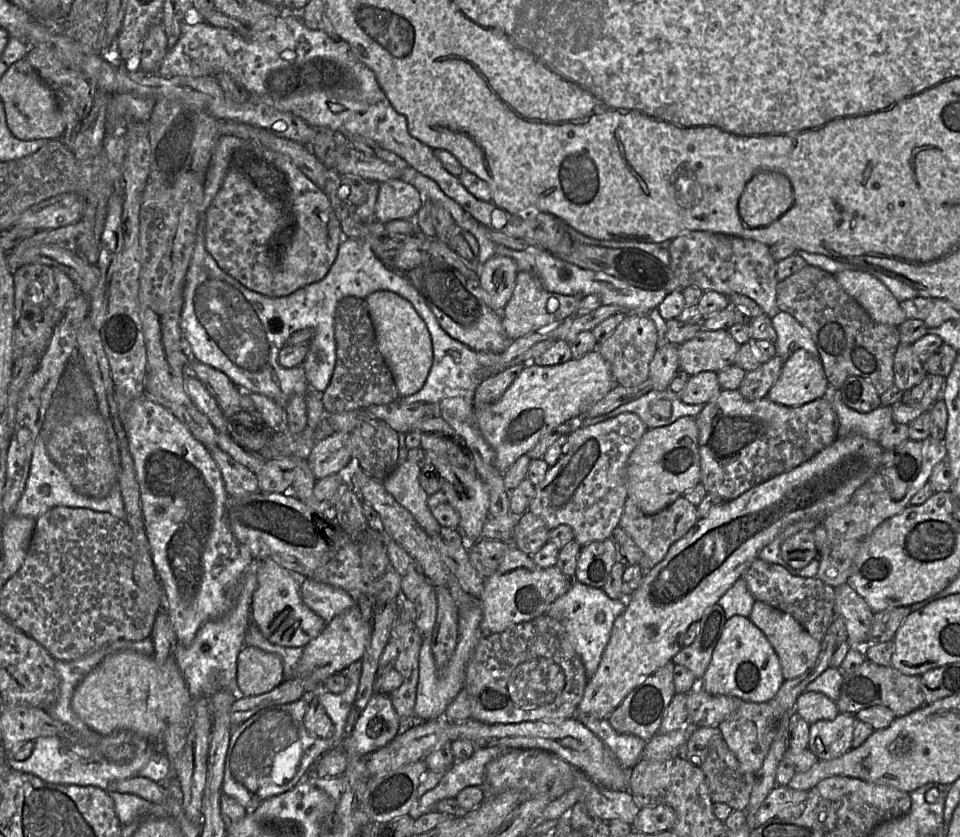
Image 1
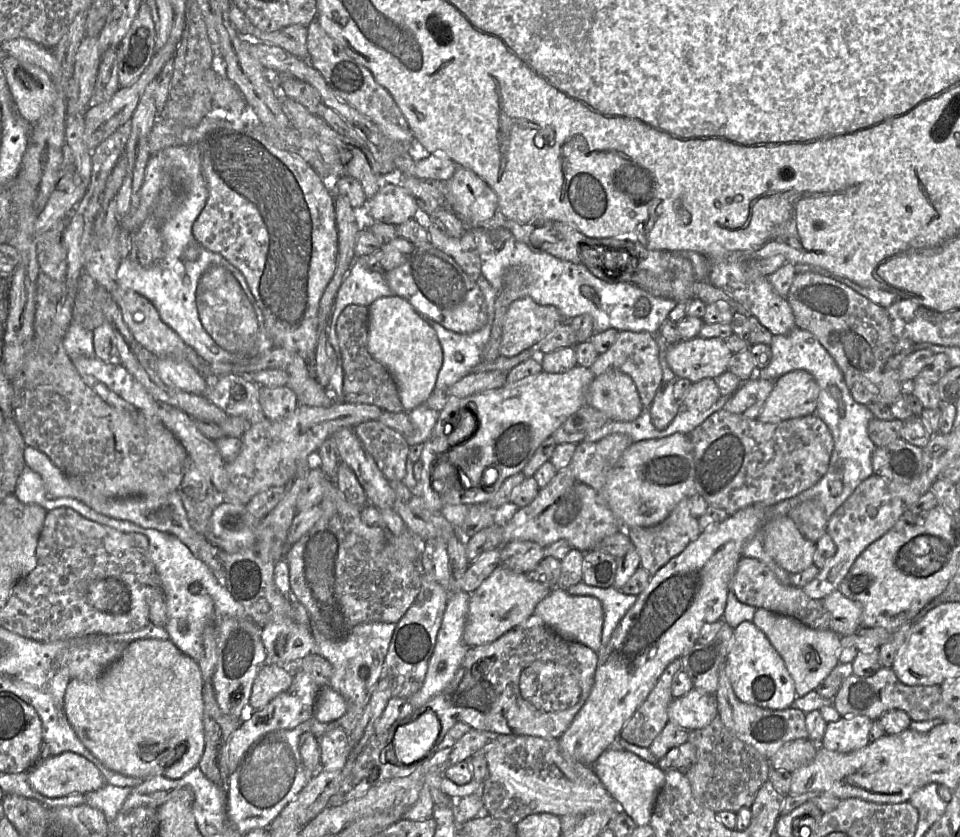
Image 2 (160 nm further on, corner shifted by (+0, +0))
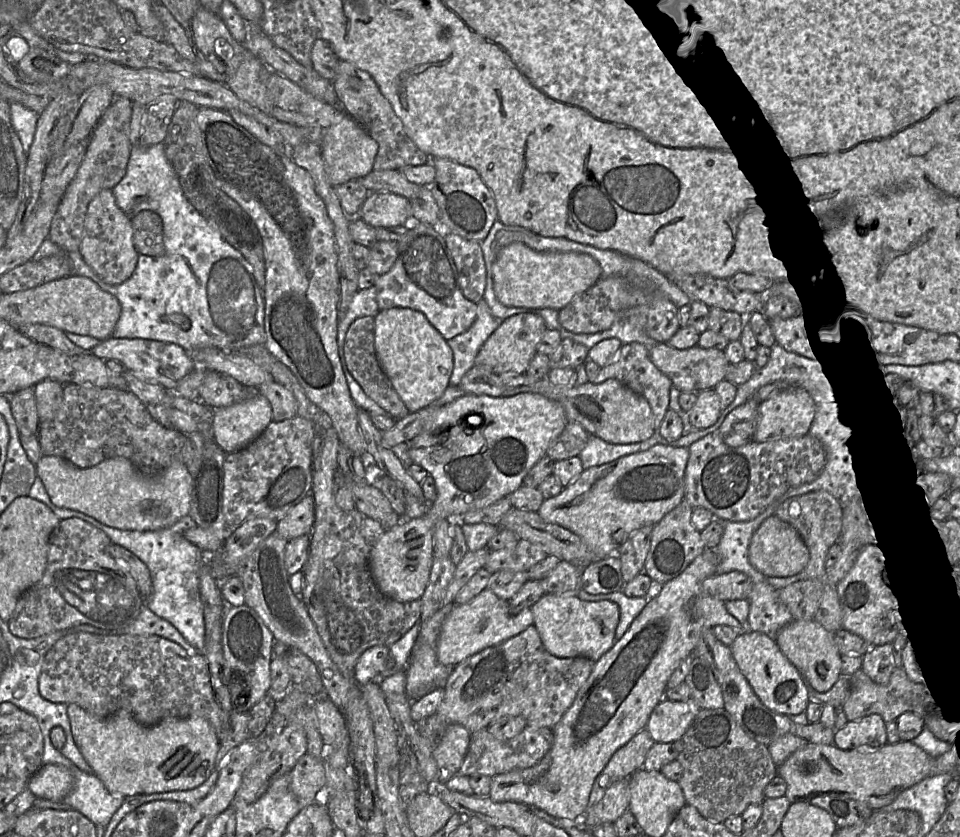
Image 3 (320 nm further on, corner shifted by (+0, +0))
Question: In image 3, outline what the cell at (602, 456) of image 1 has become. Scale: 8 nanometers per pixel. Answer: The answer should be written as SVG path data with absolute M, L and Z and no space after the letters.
M519 539L514 549L490 551L484 568L492 575L500 570L528 572L535 564L546 558L546 552L539 546Z

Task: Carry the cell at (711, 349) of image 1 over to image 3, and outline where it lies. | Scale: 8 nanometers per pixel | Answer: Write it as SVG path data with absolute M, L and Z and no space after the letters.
M667 343L656 344L649 349L652 363L672 382L672 386L680 392L698 394L704 390L715 389L725 378L729 362L723 351L704 349L696 345L685 350L675 349Z

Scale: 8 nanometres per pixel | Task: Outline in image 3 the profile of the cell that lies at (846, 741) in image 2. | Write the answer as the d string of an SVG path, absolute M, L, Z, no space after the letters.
M872 714L835 730L833 744L843 750L875 749L887 744L886 723L881 716Z

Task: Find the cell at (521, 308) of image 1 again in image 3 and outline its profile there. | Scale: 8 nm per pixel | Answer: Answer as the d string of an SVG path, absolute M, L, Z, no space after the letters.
M531 312L515 314L502 320L498 328L480 348L474 364L484 366L499 374L506 372L525 374L531 359L536 354L537 345L546 330L544 319L539 314Z

